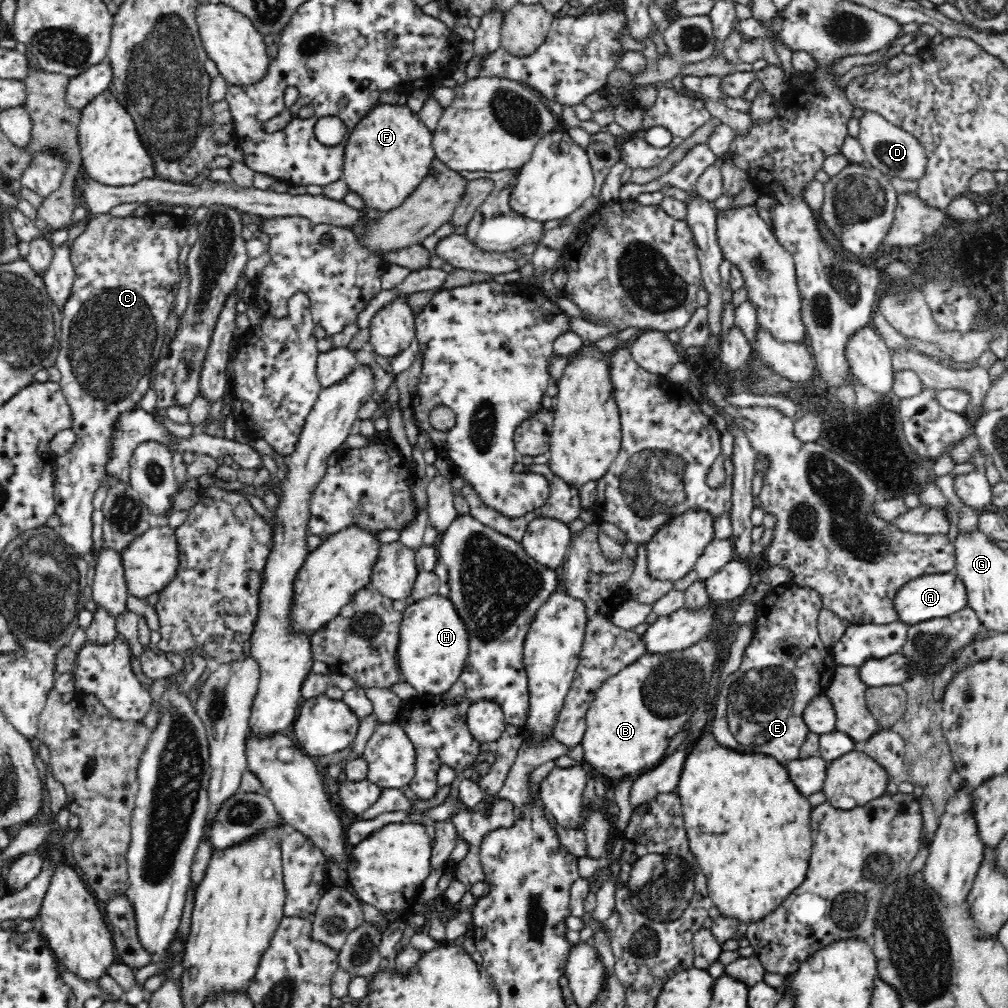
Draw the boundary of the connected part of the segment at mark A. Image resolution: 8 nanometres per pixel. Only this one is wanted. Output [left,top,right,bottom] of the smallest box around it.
[896,572,968,624]

